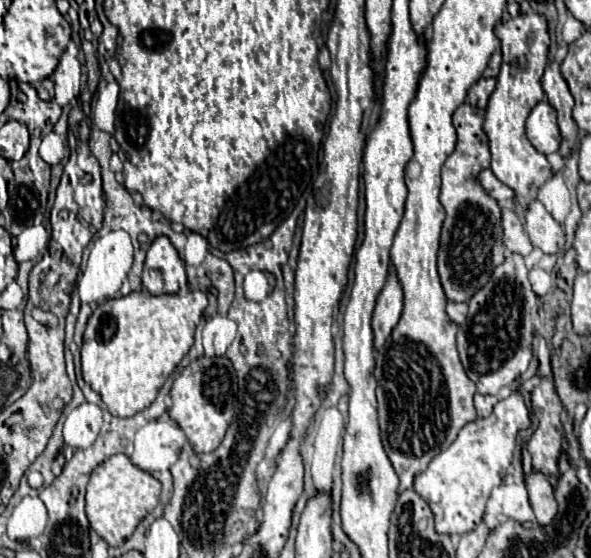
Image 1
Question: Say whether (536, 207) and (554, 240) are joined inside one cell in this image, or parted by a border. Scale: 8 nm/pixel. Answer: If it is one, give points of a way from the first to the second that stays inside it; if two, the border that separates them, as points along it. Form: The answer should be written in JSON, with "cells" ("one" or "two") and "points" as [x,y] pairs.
{"cells":"one","points":[[541,223]]}

